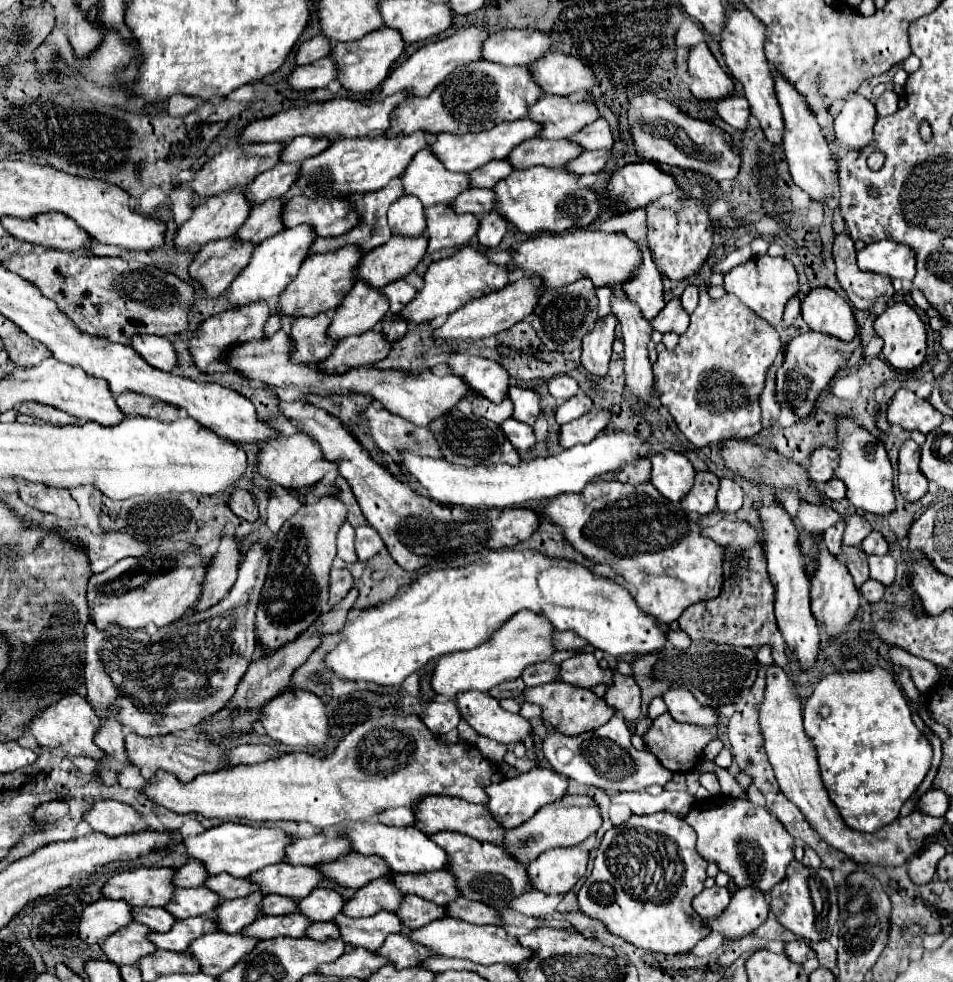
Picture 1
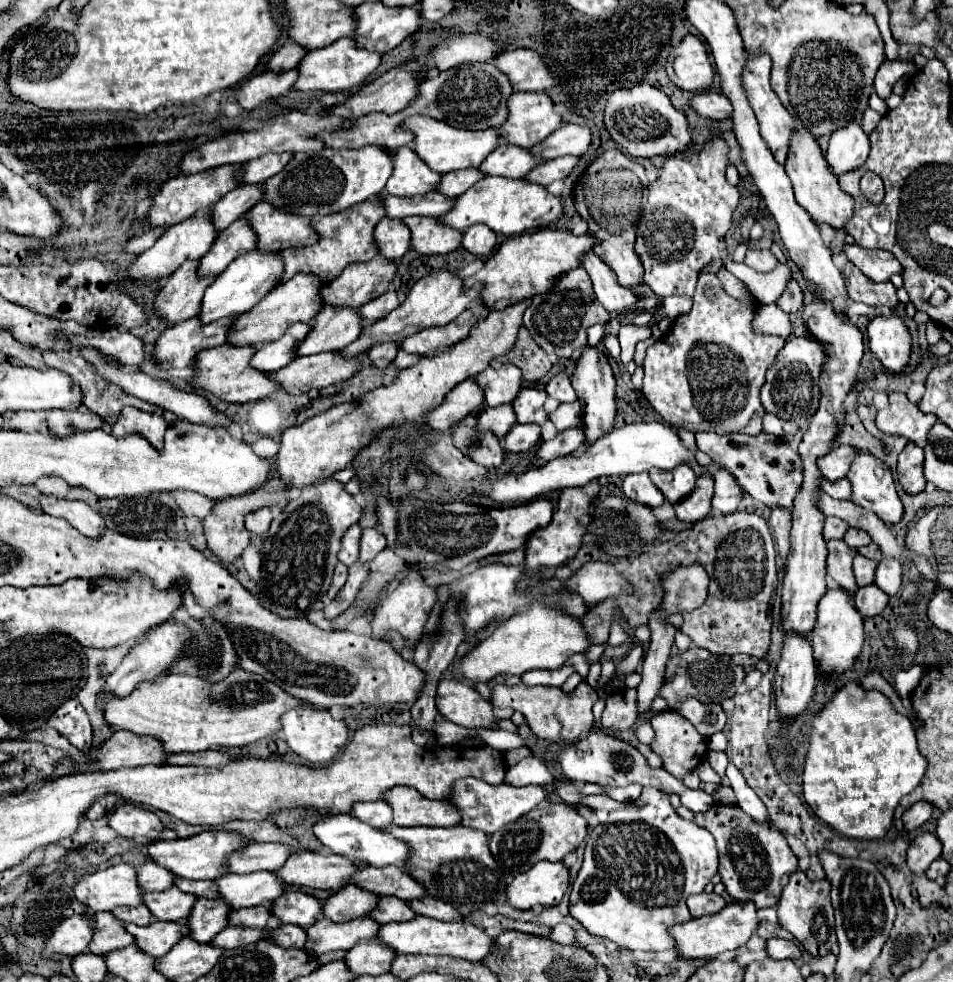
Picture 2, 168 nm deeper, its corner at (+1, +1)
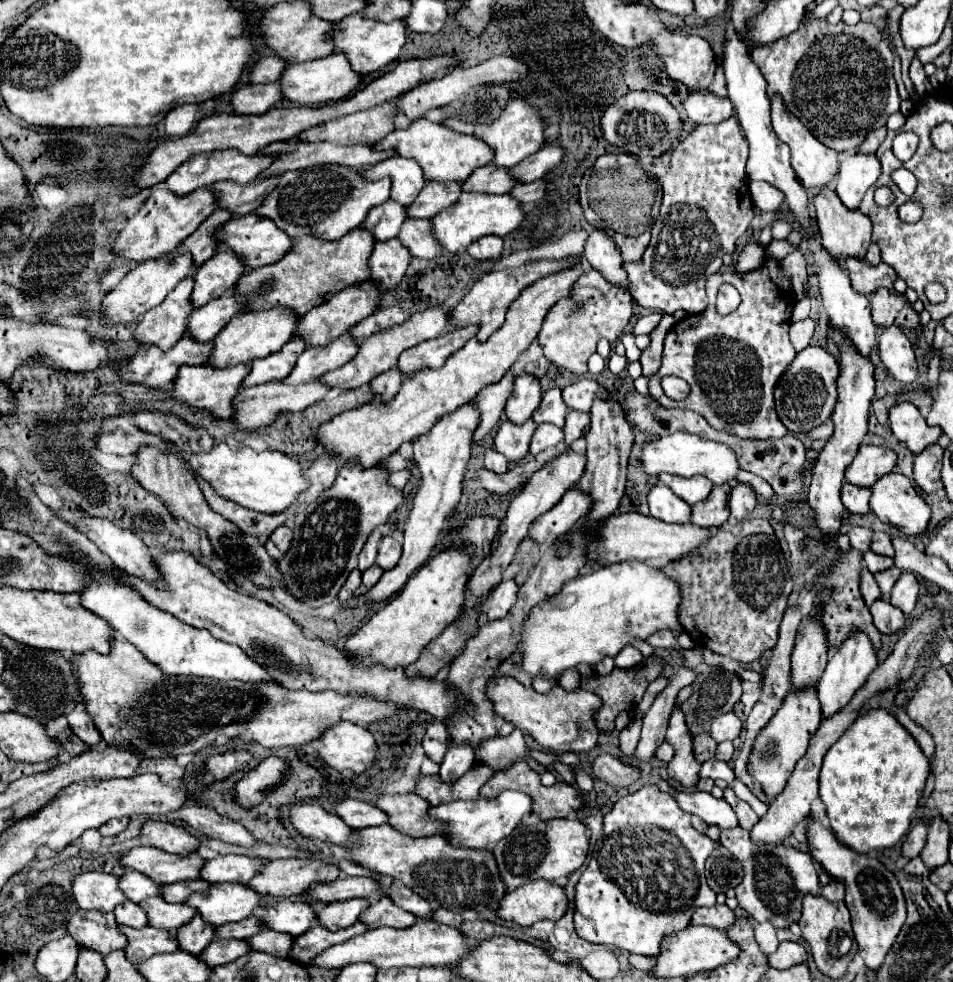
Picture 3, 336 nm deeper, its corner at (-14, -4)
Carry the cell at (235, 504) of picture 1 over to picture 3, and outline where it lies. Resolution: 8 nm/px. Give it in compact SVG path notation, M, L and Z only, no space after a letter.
M278 526L278 528L272 532L270 540L272 540L282 552L286 552L286 550L288 550L288 544L290 544L290 540L292 540L292 530L290 530L288 526Z

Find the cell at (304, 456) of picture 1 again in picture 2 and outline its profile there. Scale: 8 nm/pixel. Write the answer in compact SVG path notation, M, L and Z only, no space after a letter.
M521 301L503 311L489 313L487 319L473 327L467 339L433 357L421 357L415 365L401 369L389 387L373 389L359 401L333 405L331 409L307 419L303 425L289 427L281 437L281 451L275 461L281 479L291 483L293 487L319 483L331 477L335 471L349 467L357 453L373 439L377 439L387 427L417 421L423 423L421 419L425 417L425 411L433 411L433 407L439 407L441 399L457 383L465 381L467 377L475 377L479 371L489 367L489 361L493 357L505 355L513 349L525 307L527 301Z

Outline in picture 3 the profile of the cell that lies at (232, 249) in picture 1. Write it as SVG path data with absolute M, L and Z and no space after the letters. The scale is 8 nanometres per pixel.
M186 278L162 304L148 310L134 332L136 340L146 346L156 344L162 350L172 348L188 332L188 316L194 310L192 288L194 278Z

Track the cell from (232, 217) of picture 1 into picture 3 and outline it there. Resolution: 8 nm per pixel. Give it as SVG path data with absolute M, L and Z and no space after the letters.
M176 250L160 256L156 260L146 260L144 264L138 264L136 268L132 268L128 272L128 276L106 294L102 306L104 306L104 314L110 318L110 322L132 322L134 318L140 318L142 314L146 314L150 308L154 308L156 304L160 304L160 300L164 300L168 296L168 292L172 292L176 288L176 284L188 276L196 276L198 266L192 260L192 254L178 254Z

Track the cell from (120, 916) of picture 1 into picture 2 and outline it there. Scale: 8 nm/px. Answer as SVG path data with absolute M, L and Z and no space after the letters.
M73 915L55 927L51 937L45 941L43 957L51 959L53 955L73 957L83 953L93 937L93 927L87 923L85 915Z

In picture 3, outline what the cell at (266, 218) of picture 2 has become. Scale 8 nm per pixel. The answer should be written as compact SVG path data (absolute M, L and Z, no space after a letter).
M254 212L248 216L232 218L220 232L216 232L216 236L220 238L220 244L232 248L240 258L244 258L246 266L250 268L274 264L292 248L292 238L286 232L282 232L276 224L272 224L270 218L262 218Z

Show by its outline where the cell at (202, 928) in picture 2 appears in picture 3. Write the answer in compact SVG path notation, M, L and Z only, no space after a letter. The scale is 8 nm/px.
M196 914L188 924L178 928L178 936L180 936L180 950L192 952L198 956L214 940L216 926L208 924L200 914Z

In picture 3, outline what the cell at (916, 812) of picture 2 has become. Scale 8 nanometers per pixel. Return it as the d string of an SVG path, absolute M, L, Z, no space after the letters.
M920 820L914 824L914 828L908 832L904 844L902 844L902 854L906 858L914 858L922 852L924 844L926 844L926 834L928 834L928 826Z

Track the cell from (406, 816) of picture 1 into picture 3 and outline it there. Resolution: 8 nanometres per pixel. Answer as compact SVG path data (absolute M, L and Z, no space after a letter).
M342 800L332 806L334 814L340 814L342 820L346 820L352 828L370 828L370 826L382 826L388 822L388 814L372 804L358 802L358 800Z

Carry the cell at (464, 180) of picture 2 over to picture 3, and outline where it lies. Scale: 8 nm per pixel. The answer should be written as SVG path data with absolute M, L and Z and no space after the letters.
M430 182L420 190L416 204L408 206L410 218L430 218L456 204L462 194L460 182Z

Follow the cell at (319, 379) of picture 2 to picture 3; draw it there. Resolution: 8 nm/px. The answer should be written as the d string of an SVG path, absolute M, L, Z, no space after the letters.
M314 378L306 384L298 384L298 386L288 386L280 380L276 382L266 382L260 386L252 386L252 388L244 388L238 392L234 404L236 404L236 420L244 430L252 430L252 428L260 428L260 426L268 426L276 420L278 412L296 412L296 410L304 410L308 406L312 406L314 402L322 400L328 394L330 386L326 386L320 378Z

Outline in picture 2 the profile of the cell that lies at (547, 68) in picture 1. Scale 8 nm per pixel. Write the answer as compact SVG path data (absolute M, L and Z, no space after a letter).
M503 49L493 65L501 67L515 91L545 91L557 83L541 55L531 49Z

